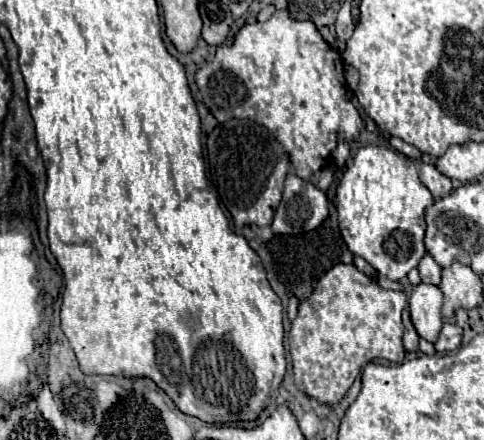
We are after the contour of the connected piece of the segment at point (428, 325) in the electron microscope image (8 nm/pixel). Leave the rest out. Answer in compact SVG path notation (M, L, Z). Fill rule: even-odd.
M418 284L408 300L408 310L412 324L420 338L428 342L436 342L442 328L442 294L438 286Z

